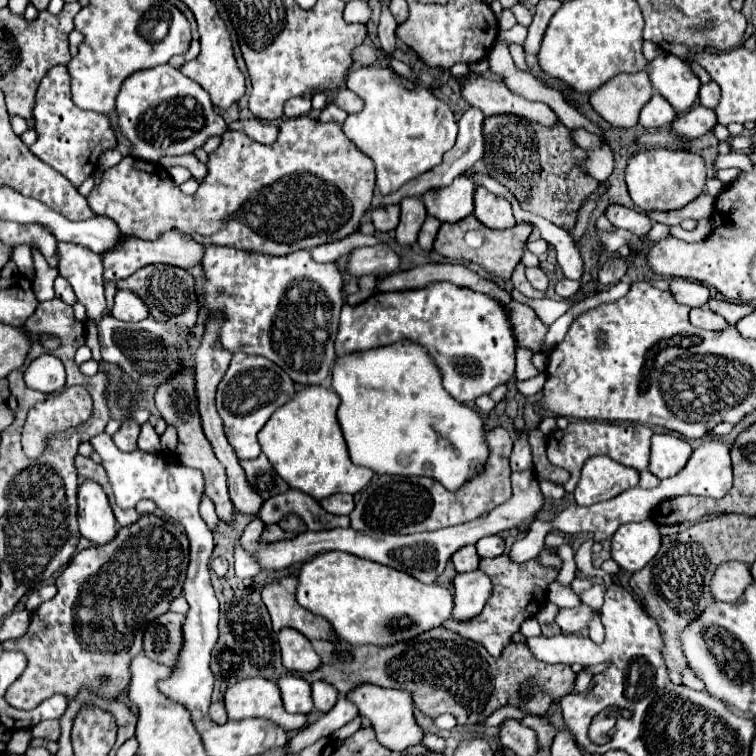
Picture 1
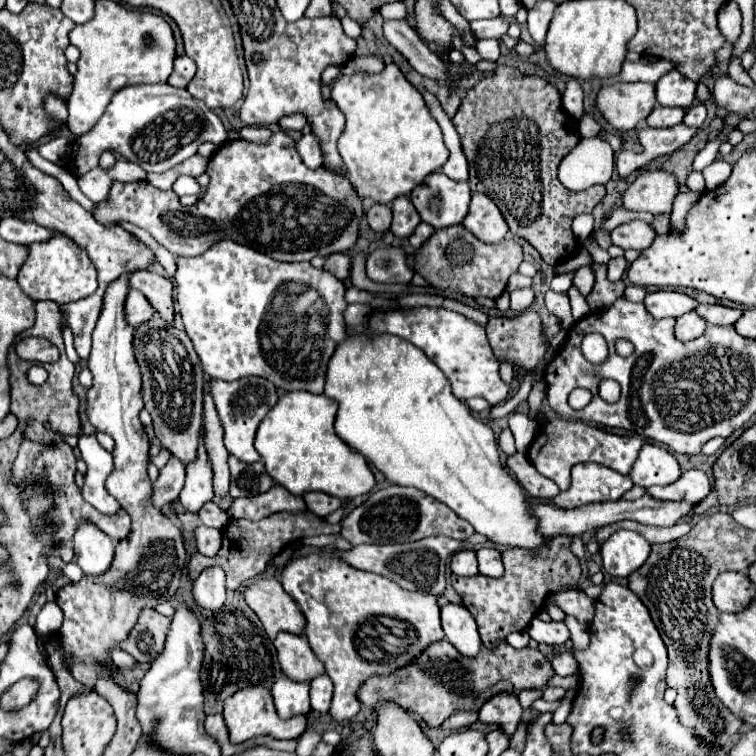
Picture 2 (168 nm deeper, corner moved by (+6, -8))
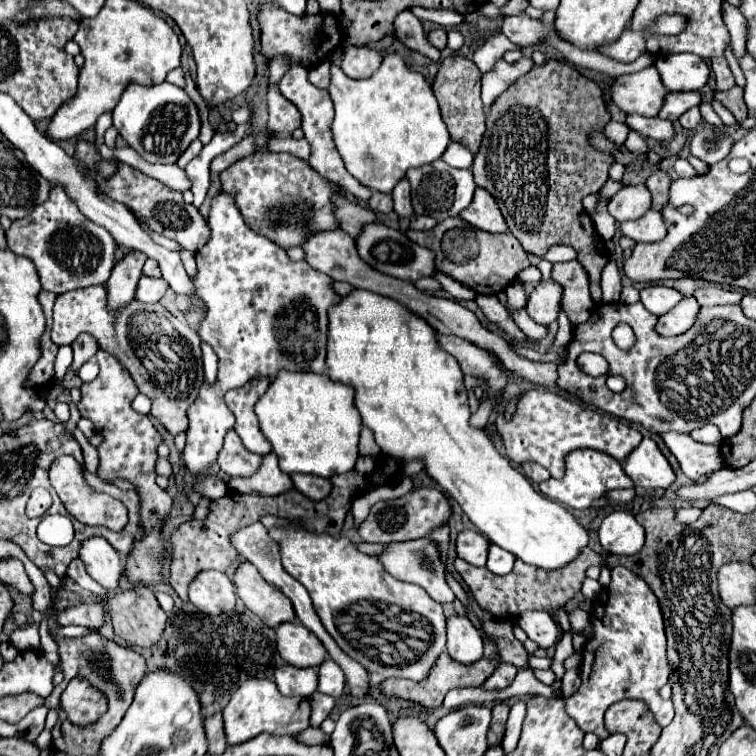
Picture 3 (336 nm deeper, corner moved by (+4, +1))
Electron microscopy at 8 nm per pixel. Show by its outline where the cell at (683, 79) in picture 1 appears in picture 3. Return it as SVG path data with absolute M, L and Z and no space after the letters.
M691 53L659 57L655 67L669 93L699 91L709 79L707 63L701 57Z

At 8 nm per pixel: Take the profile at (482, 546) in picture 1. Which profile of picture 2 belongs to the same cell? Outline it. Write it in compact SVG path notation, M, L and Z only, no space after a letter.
M481 548L477 552L479 560L479 572L491 578L503 576L503 562L501 562L501 552L495 548Z

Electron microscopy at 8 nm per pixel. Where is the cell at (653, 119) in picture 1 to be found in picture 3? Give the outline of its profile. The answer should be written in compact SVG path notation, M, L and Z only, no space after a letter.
M669 93L663 101L663 107L659 111L661 119L671 119L677 121L687 109L695 107L701 103L701 95L699 93Z

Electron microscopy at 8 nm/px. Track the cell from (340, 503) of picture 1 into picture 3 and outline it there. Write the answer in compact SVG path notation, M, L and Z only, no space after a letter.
M295 473L295 475L291 475L291 479L293 479L295 489L301 491L305 497L309 497L313 501L325 499L333 489L329 479L323 479L323 477L317 477L317 475L299 475L299 473Z

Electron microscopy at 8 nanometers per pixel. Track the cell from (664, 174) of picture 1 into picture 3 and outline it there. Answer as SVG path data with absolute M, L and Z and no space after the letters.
M627 185L623 187L611 201L609 213L615 217L617 223L627 219L637 219L651 209L651 191L647 185Z

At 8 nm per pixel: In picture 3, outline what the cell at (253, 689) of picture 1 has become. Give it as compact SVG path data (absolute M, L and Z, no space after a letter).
M249 679L231 697L223 709L225 735L229 745L243 743L259 733L269 735L297 735L309 727L309 699L303 697L283 697L279 689L269 679Z

